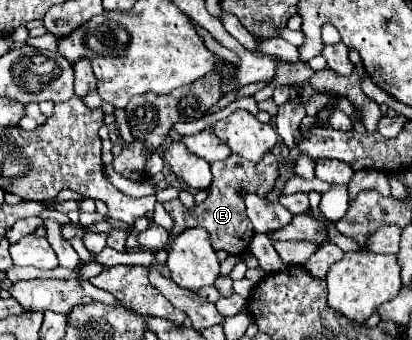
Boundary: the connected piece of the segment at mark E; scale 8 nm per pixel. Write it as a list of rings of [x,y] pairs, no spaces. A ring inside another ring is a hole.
[[[266,153],[260,161],[248,161],[240,155],[230,155],[228,159],[224,161],[214,161],[210,163],[212,171],[214,171],[214,183],[212,183],[212,189],[208,193],[208,199],[200,205],[192,205],[192,207],[186,207],[182,205],[178,199],[174,201],[166,201],[164,203],[164,209],[168,211],[168,215],[172,217],[174,221],[174,227],[168,231],[170,233],[170,239],[166,243],[166,251],[170,251],[174,239],[190,229],[190,227],[204,227],[208,233],[210,233],[210,243],[212,247],[218,251],[226,251],[230,255],[240,255],[242,251],[246,251],[246,247],[250,245],[250,239],[254,235],[254,229],[250,220],[244,215],[244,197],[242,193],[256,193],[256,195],[268,195],[272,193],[274,189],[274,183],[278,179],[278,163],[272,163],[272,153]]]

